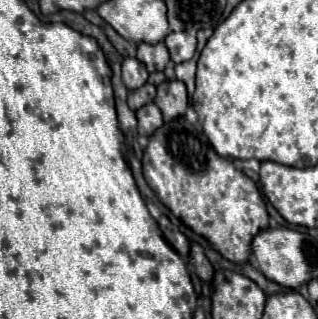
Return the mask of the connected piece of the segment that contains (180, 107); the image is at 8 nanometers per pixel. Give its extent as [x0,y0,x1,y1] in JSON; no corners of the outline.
[154,81,188,121]

